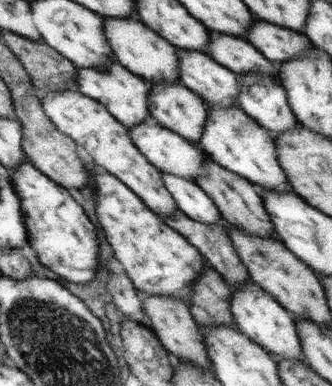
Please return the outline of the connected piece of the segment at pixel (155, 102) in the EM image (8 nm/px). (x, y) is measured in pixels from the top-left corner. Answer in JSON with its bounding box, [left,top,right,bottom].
[148,81,207,142]

